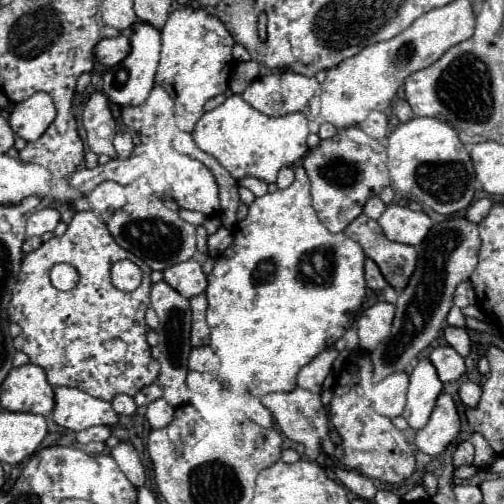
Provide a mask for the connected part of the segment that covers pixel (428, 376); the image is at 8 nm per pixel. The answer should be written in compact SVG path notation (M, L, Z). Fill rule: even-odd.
M419 359L411 377L409 377L409 391L407 391L407 407L403 417L411 425L411 429L423 429L429 421L433 411L435 399L443 391L443 383L439 381L435 367L429 359Z

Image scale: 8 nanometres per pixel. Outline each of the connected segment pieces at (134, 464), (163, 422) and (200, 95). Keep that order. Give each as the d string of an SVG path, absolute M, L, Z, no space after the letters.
M121 441L117 447L113 447L111 457L119 463L119 469L129 477L135 487L141 487L145 483L145 468L129 441Z
M155 399L147 405L147 419L153 429L167 427L173 419L173 407L165 399Z
M181 7L173 11L161 31L161 61L157 69L157 83L167 89L175 99L175 121L181 131L191 133L199 117L205 113L203 105L207 99L225 93L227 81L233 69L231 49L233 37L225 25L209 15L205 9Z

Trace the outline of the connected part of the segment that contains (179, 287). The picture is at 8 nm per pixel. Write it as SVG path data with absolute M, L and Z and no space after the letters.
M189 259L177 265L171 265L163 271L165 281L179 293L183 293L183 297L191 299L199 293L205 291L207 287L207 277L201 271L201 265L197 259Z

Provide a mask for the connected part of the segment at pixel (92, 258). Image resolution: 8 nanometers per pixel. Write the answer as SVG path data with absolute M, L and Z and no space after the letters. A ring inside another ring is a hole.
M77 211L63 237L49 239L23 259L19 281L13 287L13 299L9 303L9 319L21 327L21 335L15 339L15 349L27 353L29 361L47 373L47 381L53 387L75 387L103 401L111 401L111 397L119 393L133 397L139 389L151 385L159 375L159 363L151 357L151 347L147 345L149 327L145 323L145 309L149 307L149 275L151 269L139 257L121 249L113 241L101 217L93 211ZM121 257L135 261L143 271L143 283L133 293L119 291L111 283L111 265L121 261ZM55 263L69 263L77 269L79 281L71 291L59 291L51 285L49 271Z

